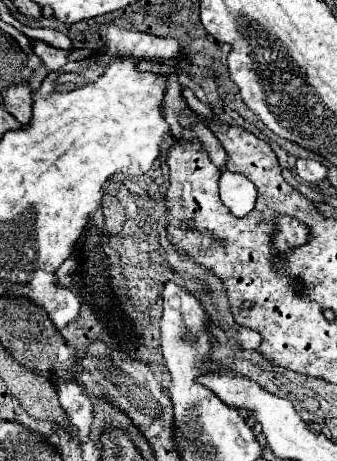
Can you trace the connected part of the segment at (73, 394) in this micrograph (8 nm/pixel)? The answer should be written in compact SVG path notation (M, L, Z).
M74 379L58 381L56 385L60 407L68 413L70 423L76 429L76 435L82 445L90 443L90 425L92 425L92 401L82 393L80 385Z

